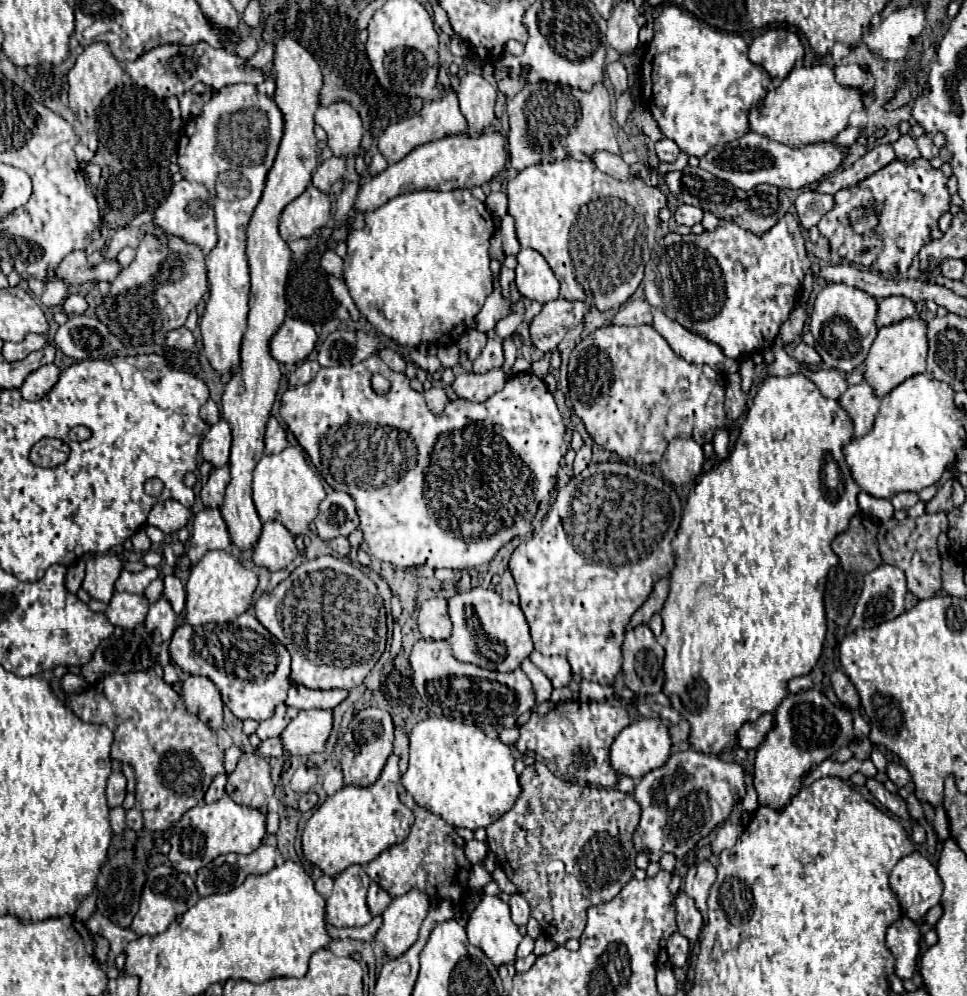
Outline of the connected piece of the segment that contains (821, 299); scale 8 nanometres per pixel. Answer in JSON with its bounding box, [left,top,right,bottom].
[811,284,877,372]

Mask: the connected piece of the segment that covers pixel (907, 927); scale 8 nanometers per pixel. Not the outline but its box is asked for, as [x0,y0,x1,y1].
[887,916,921,980]

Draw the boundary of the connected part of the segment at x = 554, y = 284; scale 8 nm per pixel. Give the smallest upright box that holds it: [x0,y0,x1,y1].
[517,248,559,302]

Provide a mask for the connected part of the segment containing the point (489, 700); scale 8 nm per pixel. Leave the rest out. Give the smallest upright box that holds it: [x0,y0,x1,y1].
[409,640,537,728]

